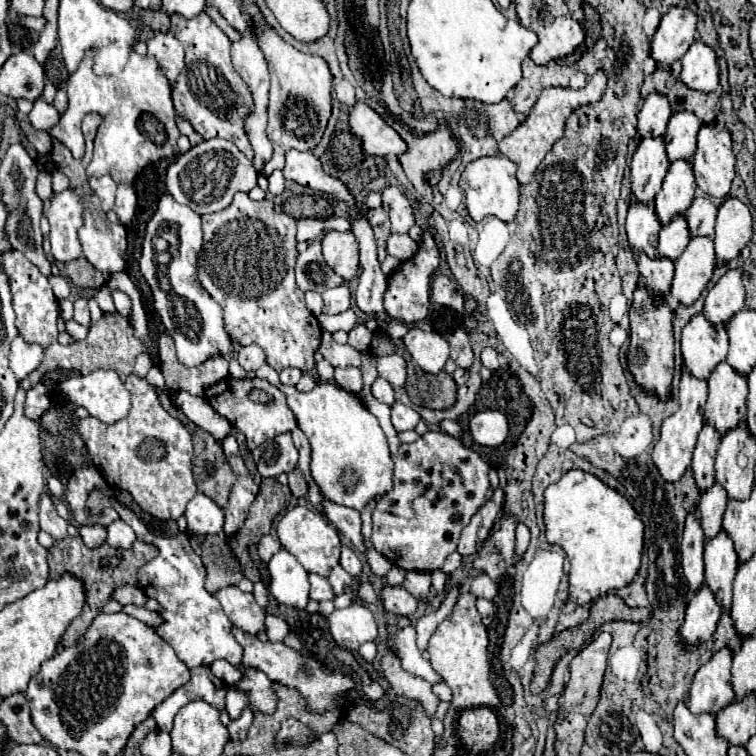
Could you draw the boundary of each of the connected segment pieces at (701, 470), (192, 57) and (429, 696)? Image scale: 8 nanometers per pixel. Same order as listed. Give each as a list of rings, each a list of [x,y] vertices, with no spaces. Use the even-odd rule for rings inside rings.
[[[705,424],[699,434],[699,440],[697,440],[697,446],[693,452],[691,470],[693,470],[693,478],[697,482],[697,488],[701,492],[709,490],[709,486],[715,484],[713,464],[715,464],[715,456],[717,456],[719,438],[721,436],[717,434],[717,430],[711,424]]]
[[[205,12],[191,20],[181,18],[179,14],[171,14],[169,30],[185,46],[187,64],[173,86],[173,104],[177,116],[187,118],[195,132],[199,132],[205,140],[215,136],[225,138],[233,142],[249,160],[253,160],[253,150],[243,130],[243,118],[253,110],[253,98],[247,84],[231,64],[229,38]]]
[[[387,652],[381,660],[381,670],[393,690],[393,694],[397,696],[405,696],[405,698],[413,698],[417,702],[421,702],[425,714],[433,716],[435,714],[435,708],[439,704],[439,698],[431,692],[431,684],[413,676],[413,674],[407,674],[401,664],[399,664],[399,658],[393,654],[393,652]]]

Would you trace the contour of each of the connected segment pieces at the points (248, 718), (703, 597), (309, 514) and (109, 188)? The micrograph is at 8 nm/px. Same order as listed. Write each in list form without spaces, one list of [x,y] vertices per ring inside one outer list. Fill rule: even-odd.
[[[243,708],[241,716],[235,718],[235,720],[231,720],[229,726],[227,726],[231,740],[245,740],[251,722],[253,722],[253,712],[251,712],[251,708]]]
[[[701,586],[699,592],[689,598],[685,620],[679,628],[681,642],[687,648],[695,648],[707,642],[713,636],[719,618],[721,618],[721,606],[717,604],[713,592],[707,586]]]
[[[293,506],[291,510],[287,510],[277,524],[277,538],[281,546],[287,552],[291,552],[307,572],[327,578],[329,572],[339,564],[339,552],[341,552],[339,534],[333,528],[333,524],[313,508]]]
[[[103,176],[103,178],[89,178],[89,186],[91,186],[93,192],[99,196],[101,208],[103,208],[103,210],[113,210],[115,190],[117,190],[115,180],[109,178],[109,176]]]

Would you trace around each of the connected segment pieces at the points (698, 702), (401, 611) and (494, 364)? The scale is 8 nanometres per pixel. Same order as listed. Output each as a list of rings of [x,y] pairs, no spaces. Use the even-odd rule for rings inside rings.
[[[727,648],[719,650],[705,666],[701,666],[693,678],[687,708],[693,714],[717,714],[729,702],[733,702],[731,678],[731,652]]]
[[[399,586],[381,588],[379,600],[381,600],[385,612],[395,614],[395,616],[411,616],[419,604],[419,600],[415,596],[411,596],[405,588],[399,588]]]
[[[483,348],[483,352],[481,352],[481,362],[483,362],[483,366],[485,368],[489,368],[491,372],[495,372],[495,370],[499,370],[499,354],[493,350],[493,348]]]

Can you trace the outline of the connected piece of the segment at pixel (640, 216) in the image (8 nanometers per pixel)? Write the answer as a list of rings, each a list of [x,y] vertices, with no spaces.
[[[633,202],[627,214],[629,246],[635,254],[647,254],[649,258],[657,258],[657,236],[661,230],[653,208],[653,204]]]

